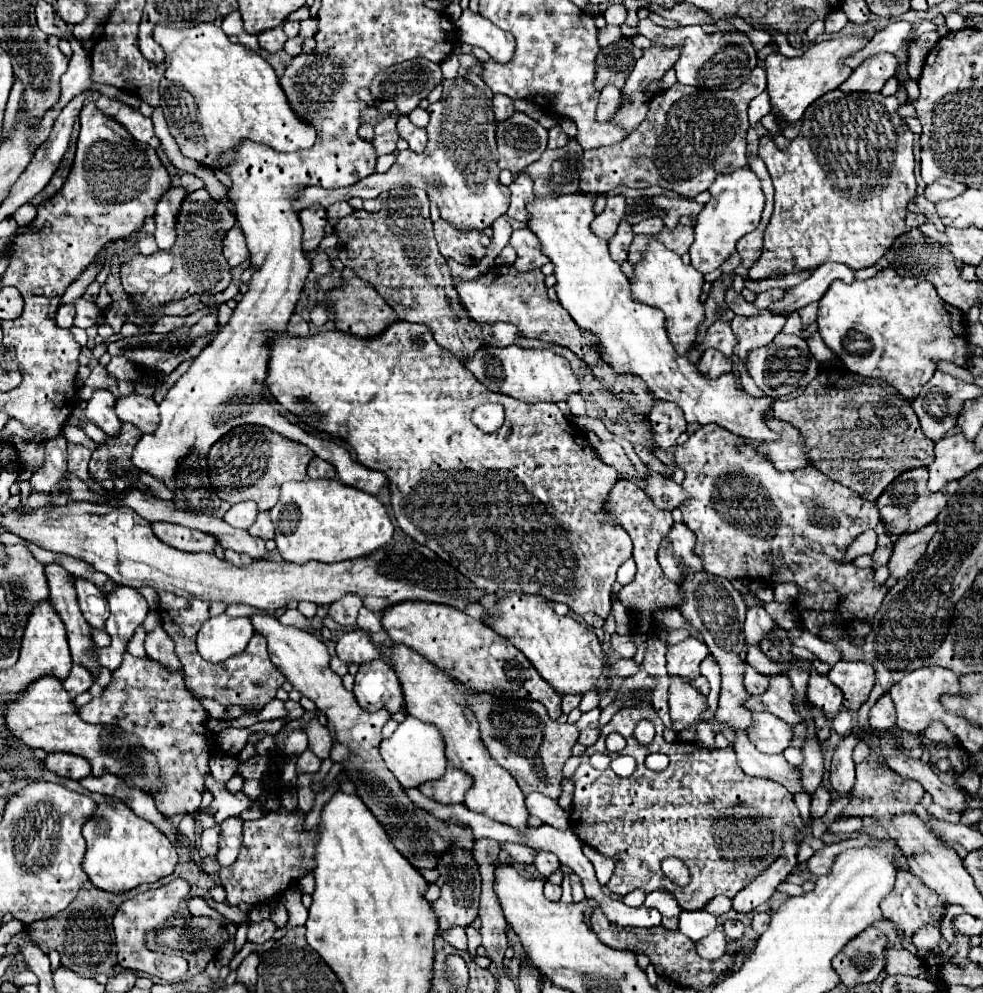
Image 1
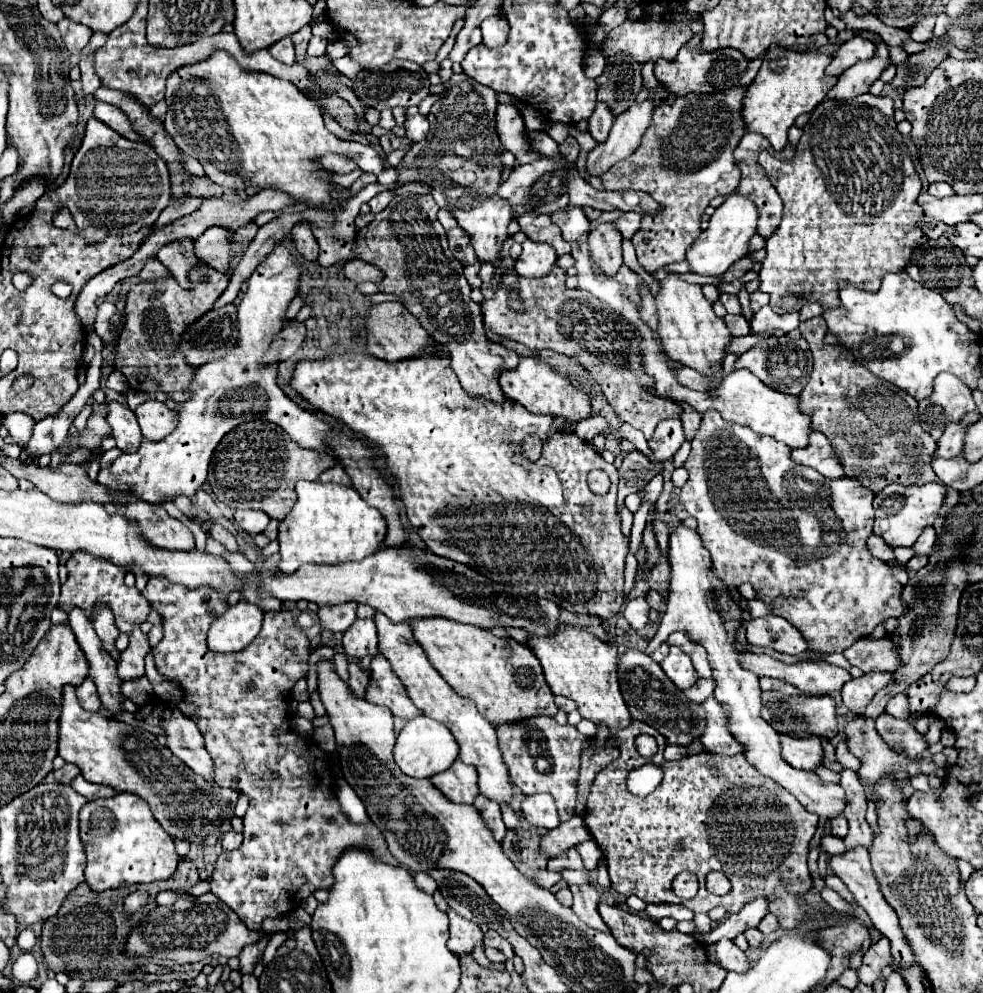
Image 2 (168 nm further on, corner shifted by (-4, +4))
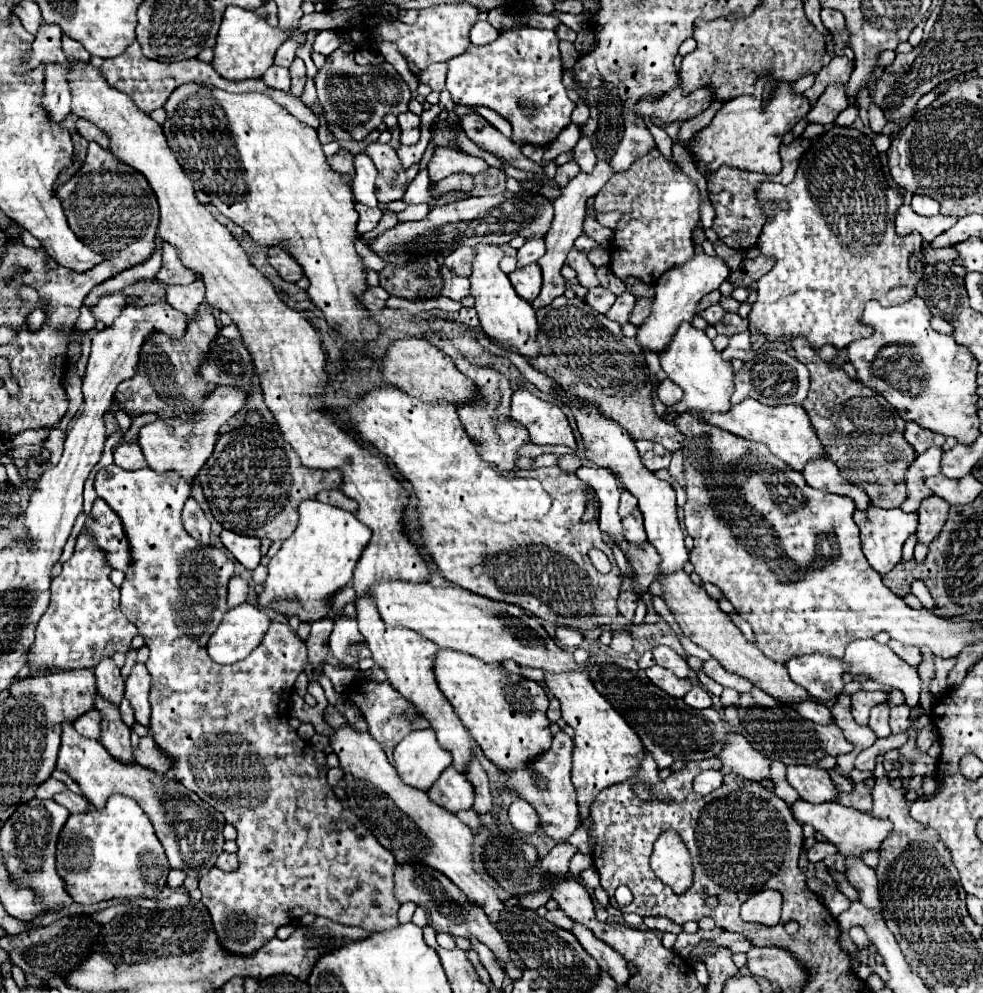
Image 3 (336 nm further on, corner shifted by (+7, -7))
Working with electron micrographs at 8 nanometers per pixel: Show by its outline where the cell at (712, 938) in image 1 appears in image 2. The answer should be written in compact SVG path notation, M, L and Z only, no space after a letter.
M721 939L717 945L707 947L707 957L711 963L723 967L725 971L745 973L751 969L751 963L747 955L729 939Z

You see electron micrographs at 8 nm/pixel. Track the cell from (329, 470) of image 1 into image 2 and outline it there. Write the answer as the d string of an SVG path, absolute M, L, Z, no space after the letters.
M335 465L335 467L331 467L331 469L327 469L325 473L321 473L321 477L319 477L323 483L341 483L341 485L351 485L351 479L349 479L349 475L345 473L345 469L341 467L341 465Z

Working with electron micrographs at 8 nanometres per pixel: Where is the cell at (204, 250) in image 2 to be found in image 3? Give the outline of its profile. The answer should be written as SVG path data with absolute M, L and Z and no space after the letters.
M164 244L164 248L162 248L162 268L160 268L156 280L164 282L164 284L190 284L198 278L200 278L198 272L184 268L184 264L178 256L178 250L172 244Z

